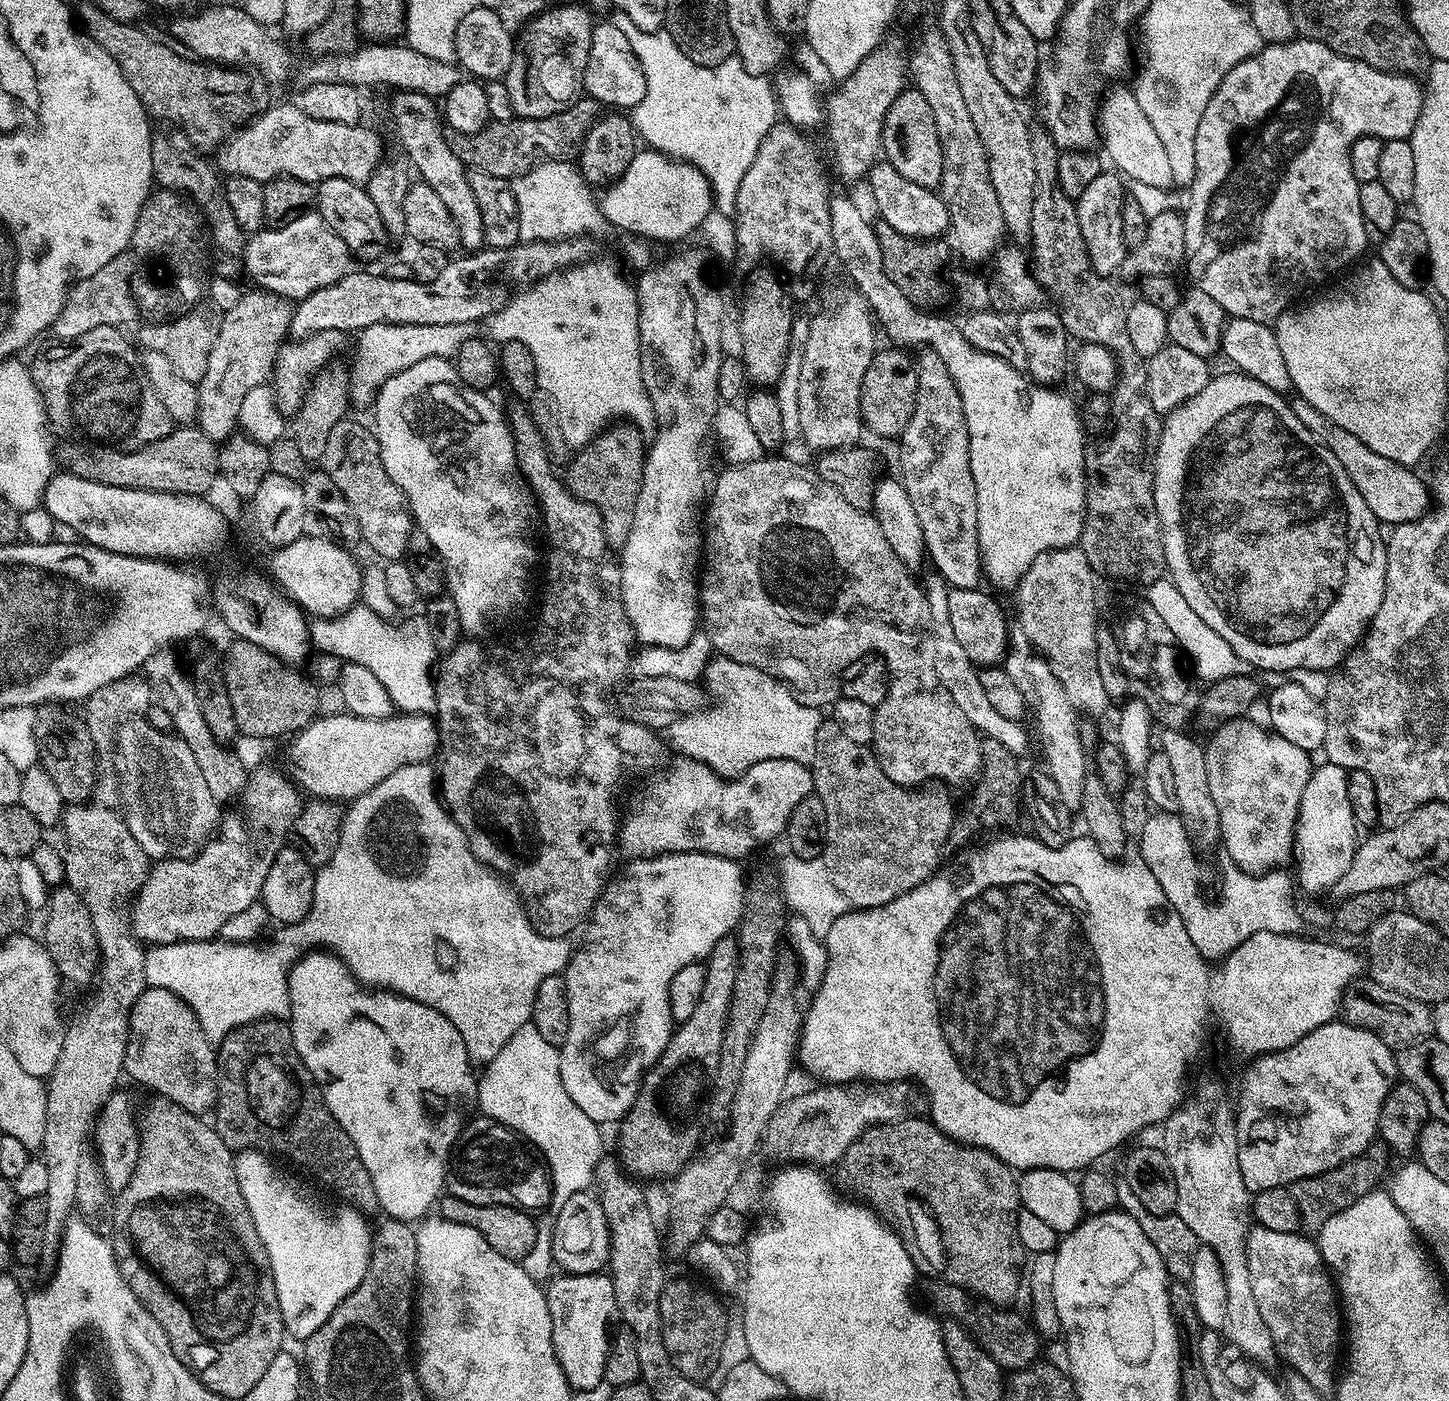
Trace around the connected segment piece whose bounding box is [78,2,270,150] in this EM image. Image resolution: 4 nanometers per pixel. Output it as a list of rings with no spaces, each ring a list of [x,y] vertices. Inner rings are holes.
[[[94,2],[82,5],[80,12],[78,8],[78,20],[83,31],[118,62],[126,82],[130,82],[134,94],[138,94],[149,117],[153,121],[169,120],[197,150],[219,149],[237,129],[269,107],[269,85],[255,71],[239,72],[236,66],[221,66],[193,58],[183,51],[175,52],[170,45],[147,36],[142,27],[108,17]]]

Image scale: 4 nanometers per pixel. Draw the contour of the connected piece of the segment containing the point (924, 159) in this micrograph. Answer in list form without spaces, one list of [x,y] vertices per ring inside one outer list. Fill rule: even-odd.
[[[915,86],[905,87],[890,102],[882,125],[882,152],[887,163],[892,164],[902,178],[910,178],[910,182],[918,182],[923,188],[939,189],[944,178],[944,155],[938,126],[934,126],[934,113],[926,98],[922,98]]]

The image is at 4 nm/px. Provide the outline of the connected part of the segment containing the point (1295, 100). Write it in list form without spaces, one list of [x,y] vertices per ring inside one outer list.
[[[1293,38],[1286,44],[1261,47],[1255,56],[1234,66],[1234,70],[1230,70],[1230,74],[1222,78],[1218,90],[1210,98],[1198,122],[1194,156],[1196,169],[1187,189],[1188,209],[1183,209],[1182,212],[1186,226],[1184,262],[1186,273],[1192,279],[1191,283],[1214,298],[1229,317],[1272,326],[1283,312],[1293,307],[1292,299],[1295,296],[1300,296],[1307,288],[1338,275],[1343,268],[1351,269],[1351,264],[1363,254],[1364,247],[1369,247],[1370,241],[1362,222],[1362,205],[1358,203],[1360,183],[1354,178],[1354,170],[1350,170],[1350,146],[1354,146],[1354,142],[1358,142],[1358,138],[1363,136],[1376,136],[1383,141],[1409,139],[1424,109],[1426,92],[1422,84],[1420,88],[1420,84],[1419,79],[1395,72],[1383,72],[1366,62],[1339,56],[1322,42],[1303,38]]]

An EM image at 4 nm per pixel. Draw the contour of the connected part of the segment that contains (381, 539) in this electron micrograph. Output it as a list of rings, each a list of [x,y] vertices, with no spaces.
[[[345,418],[330,430],[330,438],[322,446],[324,464],[322,470],[334,478],[338,490],[346,494],[346,502],[350,502],[354,514],[358,518],[360,539],[369,544],[384,562],[396,562],[407,553],[408,539],[414,531],[412,511],[408,505],[406,494],[386,474],[386,466],[380,457],[380,443],[376,441],[375,431],[353,418]]]

